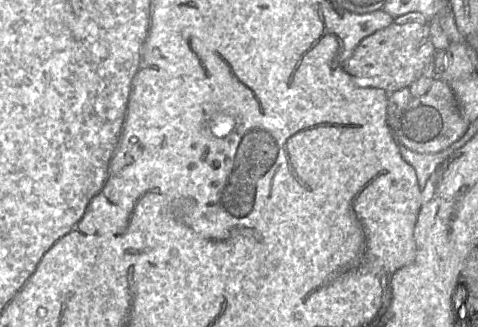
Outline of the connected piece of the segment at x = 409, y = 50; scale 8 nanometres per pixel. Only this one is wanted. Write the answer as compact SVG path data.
M394 22L364 38L343 64L344 70L354 78L359 87L372 87L385 90L388 95L409 87L423 73L425 67L434 61L436 49L432 43L428 23L407 23L404 25Z

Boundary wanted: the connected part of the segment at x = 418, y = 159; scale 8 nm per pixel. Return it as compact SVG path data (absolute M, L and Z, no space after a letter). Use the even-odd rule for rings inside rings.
M396 138L395 143L403 159L415 169L417 181L421 190L425 187L429 177L436 168L458 148L458 141L456 141L441 152L422 154L410 150Z

